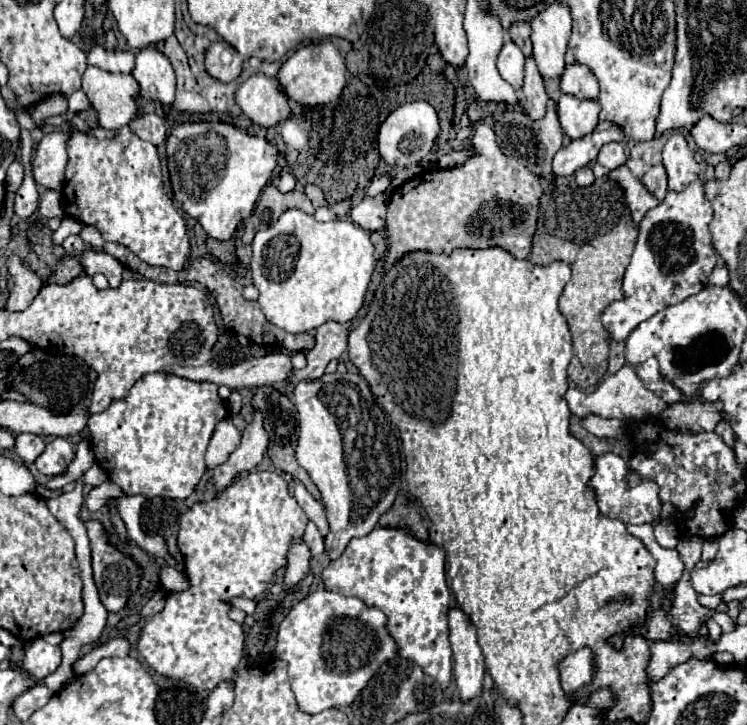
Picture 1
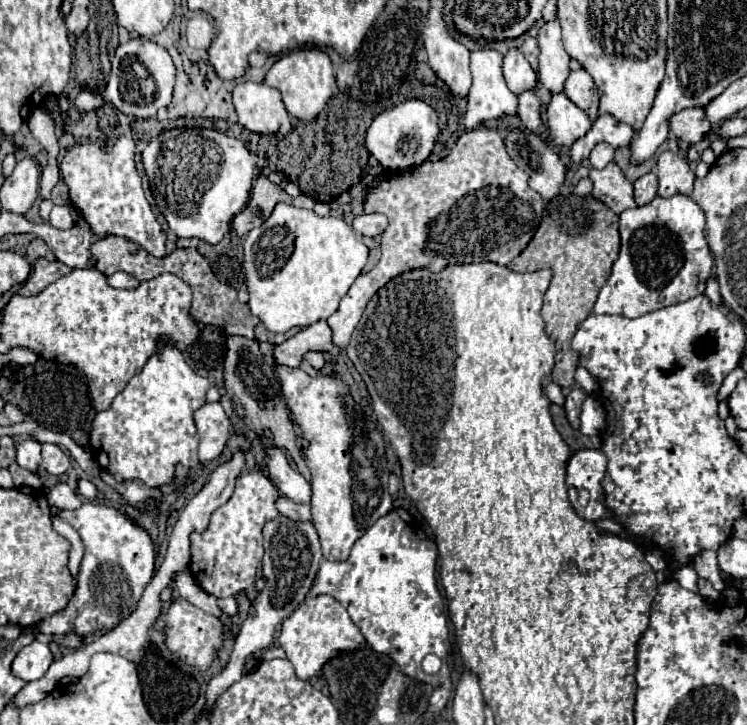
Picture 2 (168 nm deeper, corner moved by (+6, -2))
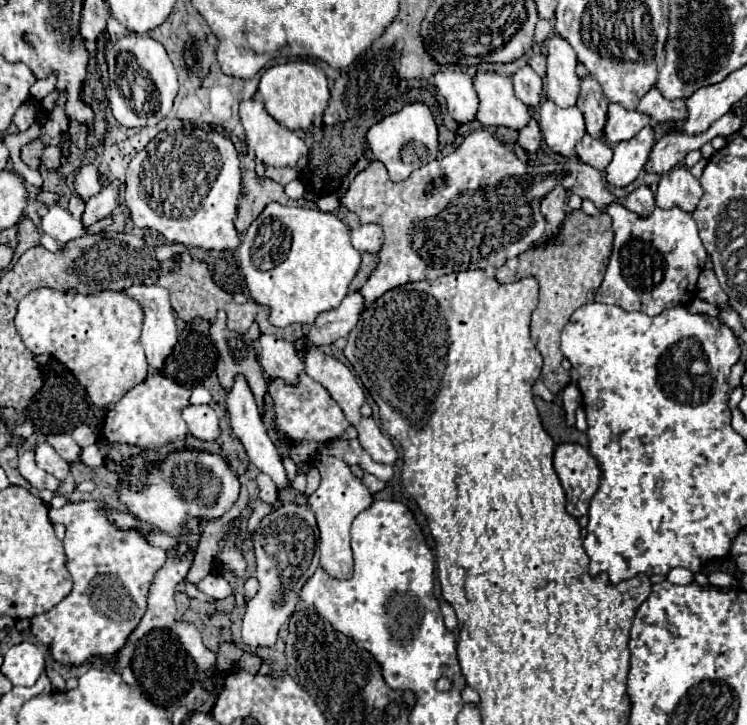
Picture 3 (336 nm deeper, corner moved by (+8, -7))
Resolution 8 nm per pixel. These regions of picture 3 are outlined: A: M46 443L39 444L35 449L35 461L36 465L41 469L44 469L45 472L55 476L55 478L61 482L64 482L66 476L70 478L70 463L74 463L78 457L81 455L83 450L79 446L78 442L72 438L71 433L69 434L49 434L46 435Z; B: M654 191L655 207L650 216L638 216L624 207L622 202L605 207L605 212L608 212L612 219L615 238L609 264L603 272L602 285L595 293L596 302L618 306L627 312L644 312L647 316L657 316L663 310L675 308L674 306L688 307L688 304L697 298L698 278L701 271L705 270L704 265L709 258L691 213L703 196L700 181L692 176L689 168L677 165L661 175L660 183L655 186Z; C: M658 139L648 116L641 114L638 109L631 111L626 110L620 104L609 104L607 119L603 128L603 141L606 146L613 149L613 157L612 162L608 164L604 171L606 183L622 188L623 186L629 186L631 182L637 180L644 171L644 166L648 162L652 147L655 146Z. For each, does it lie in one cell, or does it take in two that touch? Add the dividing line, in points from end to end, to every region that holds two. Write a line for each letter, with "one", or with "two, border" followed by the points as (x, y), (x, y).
A: two, border (46, 443), (58, 454), (69, 463)
B: two, border (655, 207), (677, 206), (690, 213)
C: two, border (651, 124), (646, 125), (630, 139), (620, 141), (612, 148)

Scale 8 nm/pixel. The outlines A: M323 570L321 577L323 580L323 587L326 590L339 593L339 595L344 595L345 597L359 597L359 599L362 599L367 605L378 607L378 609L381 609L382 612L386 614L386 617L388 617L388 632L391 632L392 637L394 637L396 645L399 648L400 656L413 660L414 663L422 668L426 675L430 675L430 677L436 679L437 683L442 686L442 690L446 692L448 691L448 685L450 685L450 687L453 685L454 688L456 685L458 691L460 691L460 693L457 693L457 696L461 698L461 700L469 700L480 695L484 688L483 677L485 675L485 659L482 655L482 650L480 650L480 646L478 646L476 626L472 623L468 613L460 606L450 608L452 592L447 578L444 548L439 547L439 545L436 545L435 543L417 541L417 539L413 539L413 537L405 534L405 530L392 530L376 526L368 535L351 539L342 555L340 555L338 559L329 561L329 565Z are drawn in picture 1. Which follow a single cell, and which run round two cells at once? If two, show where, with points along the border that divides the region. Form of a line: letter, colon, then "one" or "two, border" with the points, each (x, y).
A: two, border (451, 608), (447, 613), (447, 624), (448, 640), (452, 653), (453, 684)

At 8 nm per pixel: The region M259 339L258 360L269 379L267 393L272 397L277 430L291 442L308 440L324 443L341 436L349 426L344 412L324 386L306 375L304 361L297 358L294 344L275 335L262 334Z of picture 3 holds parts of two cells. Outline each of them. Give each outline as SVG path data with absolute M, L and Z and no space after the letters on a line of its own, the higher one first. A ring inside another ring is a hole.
M262 334L257 344L258 360L269 381L282 379L288 386L296 386L300 380L300 375L305 373L304 361L297 358L294 344L277 338L275 335Z
M300 375L296 386L288 386L282 379L269 381L268 395L272 397L275 411L275 425L280 433L284 433L289 441L308 440L319 443L333 441L348 428L344 412L324 386L308 377Z

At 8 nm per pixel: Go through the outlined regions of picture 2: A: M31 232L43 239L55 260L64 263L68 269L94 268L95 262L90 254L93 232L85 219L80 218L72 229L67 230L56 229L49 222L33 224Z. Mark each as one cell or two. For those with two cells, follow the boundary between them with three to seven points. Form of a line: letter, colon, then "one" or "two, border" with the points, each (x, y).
A: one

